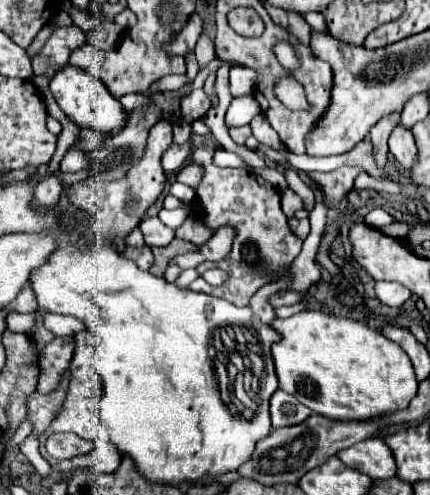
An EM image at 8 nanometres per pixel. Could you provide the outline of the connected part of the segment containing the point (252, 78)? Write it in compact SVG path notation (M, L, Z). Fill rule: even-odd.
M231 66L231 94L233 96L255 92L257 84L259 84L259 76L253 68Z

